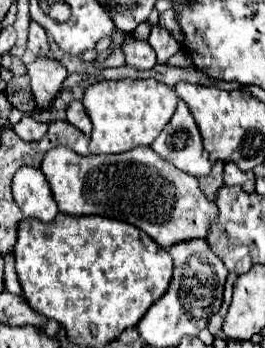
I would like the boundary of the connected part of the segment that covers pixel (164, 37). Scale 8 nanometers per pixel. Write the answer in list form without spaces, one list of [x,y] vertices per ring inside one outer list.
[[[154,25],[152,27],[152,33],[148,37],[148,43],[154,47],[154,51],[158,55],[158,63],[162,63],[162,65],[168,63],[168,59],[180,49],[178,41],[166,29],[162,29],[160,25]]]

